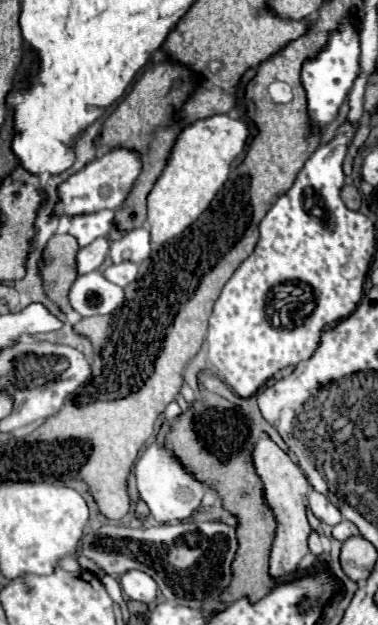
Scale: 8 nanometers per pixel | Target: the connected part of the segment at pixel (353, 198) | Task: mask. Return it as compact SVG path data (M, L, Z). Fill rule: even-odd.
M345 186L341 190L341 198L343 198L347 208L351 208L351 210L359 210L361 208L361 194L359 194L359 190L355 186Z

